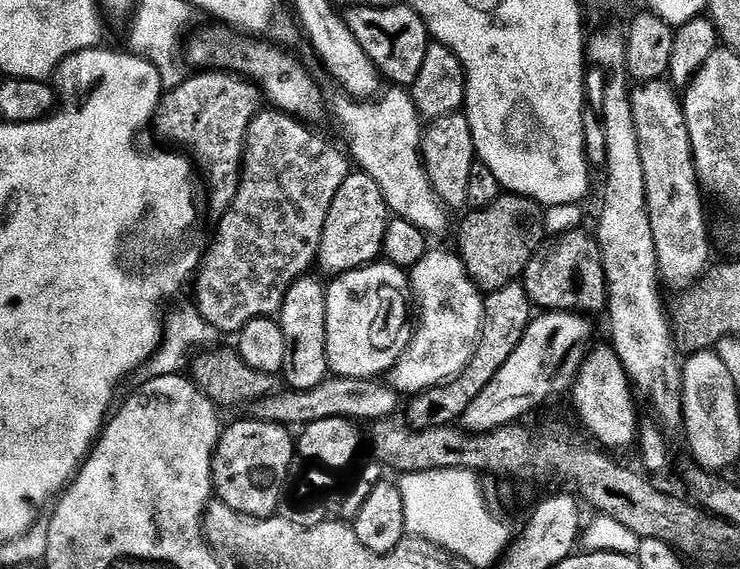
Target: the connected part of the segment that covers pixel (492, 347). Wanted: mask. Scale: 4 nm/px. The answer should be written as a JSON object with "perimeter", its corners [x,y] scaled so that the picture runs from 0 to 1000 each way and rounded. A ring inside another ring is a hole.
{"perimeter":[[[699,496],[689,503],[678,503],[678,510],[668,510],[658,515],[654,520],[654,557],[649,575],[649,603],[645,605],[635,636],[622,652],[622,659],[616,666],[608,668],[603,675],[596,675],[592,682],[581,682],[577,689],[555,698],[549,710],[553,738],[550,738],[550,743],[562,756],[570,752],[603,752],[615,747],[626,733],[628,721],[635,714],[635,707],[641,707],[641,699],[646,699],[646,692],[651,692],[651,685],[657,685],[657,678],[662,678],[668,657],[673,657],[673,650],[678,650],[678,643],[684,643],[684,634],[689,631],[689,622],[695,622],[695,615],[700,615],[700,601],[705,601],[705,587],[711,587],[711,580],[719,571],[720,561],[722,536],[719,525],[711,517],[707,497]]]}

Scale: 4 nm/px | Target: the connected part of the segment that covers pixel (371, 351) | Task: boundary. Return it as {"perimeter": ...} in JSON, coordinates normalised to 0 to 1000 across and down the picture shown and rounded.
{"perimeter":[[[523,460],[496,464],[492,471],[485,471],[477,478],[469,478],[468,482],[453,487],[453,490],[442,501],[441,511],[443,515],[443,522],[441,524],[441,615],[443,617],[443,645],[447,659],[466,661],[468,664],[478,664],[480,668],[500,668],[504,664],[518,663],[520,656],[523,656],[535,640],[538,631],[536,620],[534,617],[530,620],[524,612],[535,610],[535,615],[541,615],[545,613],[549,605],[547,591],[554,576],[554,562],[551,569],[551,541],[554,548],[553,480],[547,476],[547,473],[539,471],[536,464],[527,464]]]}

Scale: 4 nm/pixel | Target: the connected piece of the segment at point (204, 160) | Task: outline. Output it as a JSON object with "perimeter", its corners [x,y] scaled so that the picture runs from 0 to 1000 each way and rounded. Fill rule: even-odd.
{"perimeter":[[[276,123],[259,132],[265,134],[246,142],[239,155],[228,153],[216,170],[208,227],[227,251],[223,255],[236,257],[258,276],[273,304],[274,322],[276,316],[281,322],[288,369],[301,376],[322,341],[324,299],[330,293],[330,251],[338,214],[353,195],[354,170],[341,142],[305,123]]]}

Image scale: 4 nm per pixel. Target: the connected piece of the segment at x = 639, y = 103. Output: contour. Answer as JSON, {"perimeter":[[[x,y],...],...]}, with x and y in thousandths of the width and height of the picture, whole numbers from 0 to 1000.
{"perimeter":[[[896,137],[861,146],[851,167],[892,490],[901,504],[904,499],[908,506],[928,510],[941,504],[959,464],[957,397],[951,390],[951,355],[946,348],[949,325],[941,313],[924,193],[911,163],[904,142]]]}

